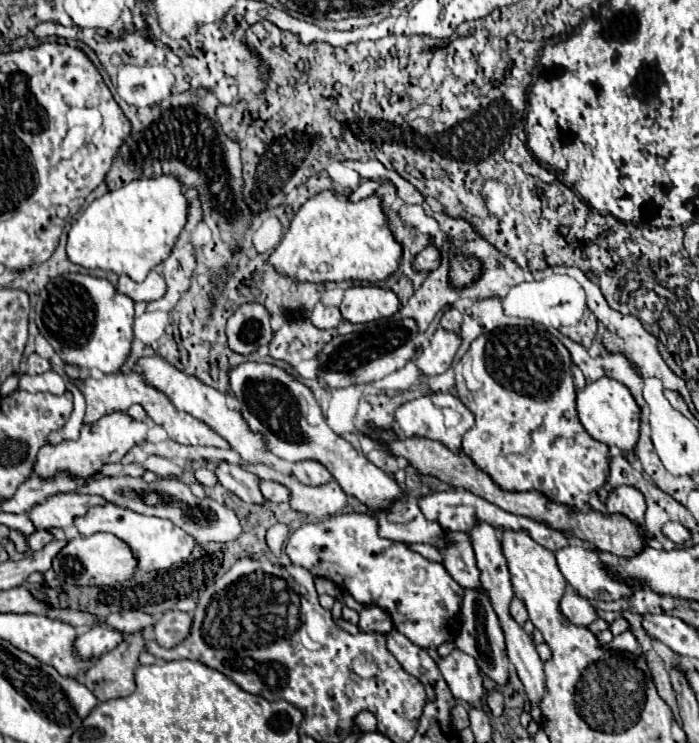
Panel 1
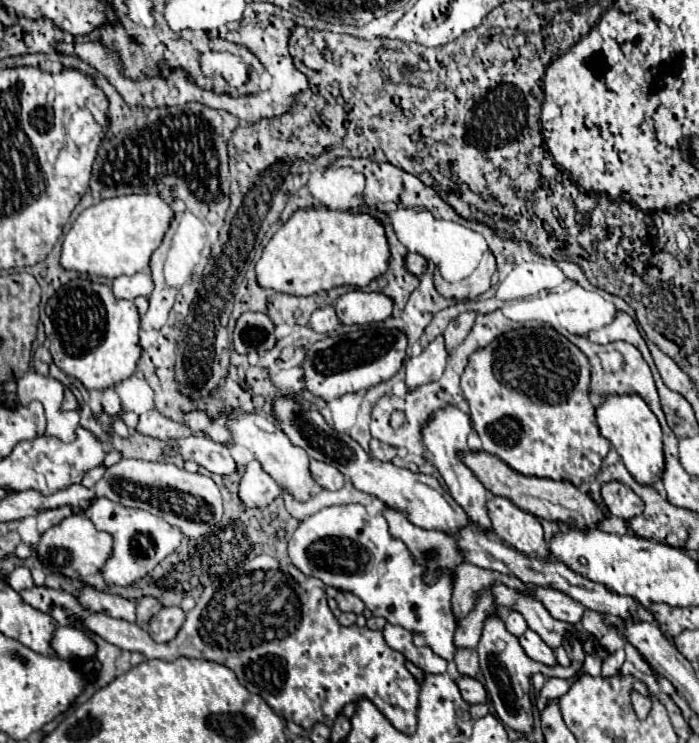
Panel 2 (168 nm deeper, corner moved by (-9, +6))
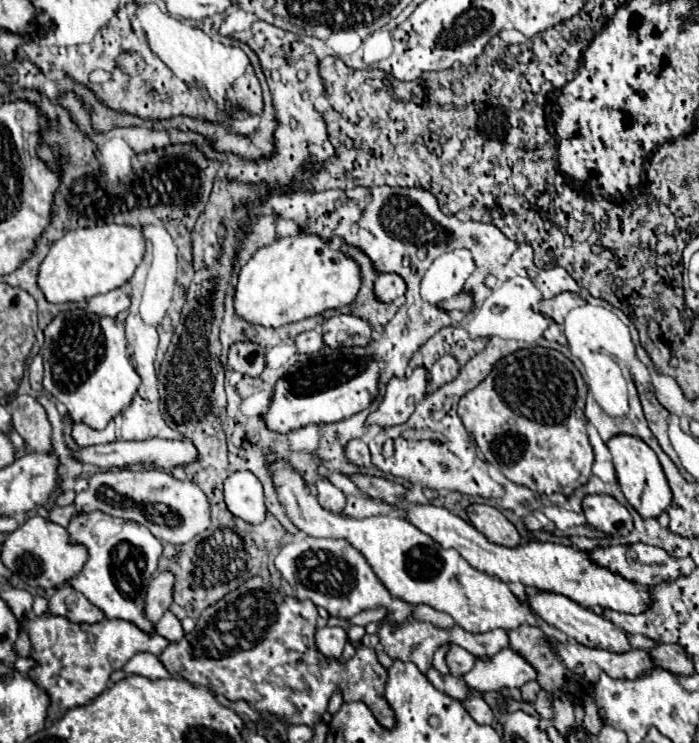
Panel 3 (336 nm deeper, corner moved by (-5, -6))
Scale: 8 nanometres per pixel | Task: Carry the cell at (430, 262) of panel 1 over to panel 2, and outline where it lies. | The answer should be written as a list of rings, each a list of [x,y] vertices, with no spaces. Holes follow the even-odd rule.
[[[409,252],[409,254],[405,256],[405,268],[407,268],[407,272],[411,272],[413,276],[421,276],[421,274],[425,272],[425,268],[427,268],[427,262],[425,262],[425,258],[423,258],[421,254]]]

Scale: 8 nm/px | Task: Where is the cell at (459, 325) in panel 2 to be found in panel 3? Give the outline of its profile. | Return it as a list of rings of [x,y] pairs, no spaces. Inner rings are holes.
[[[451,354],[441,356],[441,358],[433,364],[433,368],[431,368],[431,372],[429,372],[429,376],[431,376],[431,378],[429,378],[429,390],[435,392],[441,384],[453,380],[453,376],[457,376],[457,368],[459,368],[459,362],[457,362],[455,356],[451,356]]]

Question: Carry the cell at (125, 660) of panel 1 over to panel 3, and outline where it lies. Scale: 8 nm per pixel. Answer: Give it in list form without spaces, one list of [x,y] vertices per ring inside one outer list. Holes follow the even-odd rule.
[[[169,572],[159,574],[151,582],[151,586],[147,590],[147,598],[145,598],[145,608],[143,608],[143,614],[149,622],[155,624],[169,610],[169,606],[173,602],[173,598],[171,598],[173,582],[175,582],[175,578]]]

